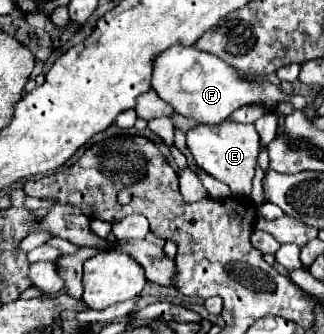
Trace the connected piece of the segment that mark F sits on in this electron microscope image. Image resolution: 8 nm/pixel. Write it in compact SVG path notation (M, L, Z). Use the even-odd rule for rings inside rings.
M171 46L161 52L153 60L151 88L161 100L171 104L175 112L193 118L199 124L219 124L245 104L263 104L269 112L285 116L293 112L293 106L289 104L289 94L281 92L275 84L271 84L269 80L249 82L235 68L213 54L197 50L195 46Z

